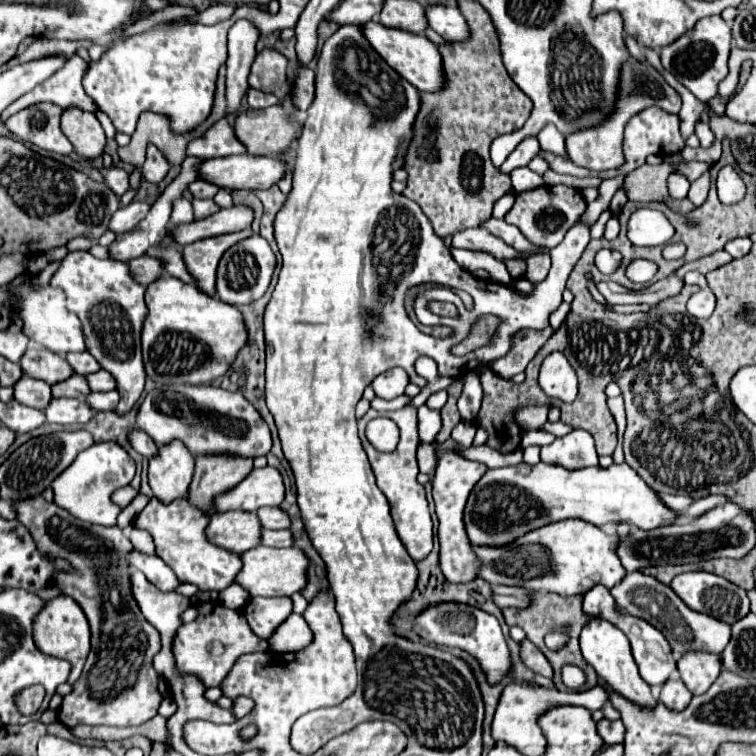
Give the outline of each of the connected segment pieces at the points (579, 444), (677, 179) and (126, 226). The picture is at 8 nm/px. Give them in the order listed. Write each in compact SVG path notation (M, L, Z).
M573 430L563 438L555 438L553 444L542 446L541 461L563 466L567 470L579 470L599 464L593 438L585 430Z
M673 172L669 178L667 178L667 186L669 194L673 198L682 199L685 198L689 191L689 180L679 174L679 172Z
M131 202L129 206L119 208L119 210L111 216L109 230L115 232L115 234L123 234L123 232L133 230L133 228L147 216L147 210L149 210L149 208L151 208L151 206L145 204L145 202Z

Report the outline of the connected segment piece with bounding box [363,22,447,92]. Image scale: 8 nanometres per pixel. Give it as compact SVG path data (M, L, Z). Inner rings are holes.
M367 22L363 26L365 38L371 42L371 46L383 56L383 60L397 70L407 82L411 82L421 92L441 92L447 84L445 70L443 70L443 58L439 54L439 48L423 34L407 34L405 30L391 30L379 22Z

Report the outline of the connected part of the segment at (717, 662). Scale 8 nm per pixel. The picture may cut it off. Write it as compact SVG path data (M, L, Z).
M691 650L691 652L685 652L677 662L677 670L681 674L681 680L685 682L685 686L695 696L709 690L709 686L719 676L721 668L723 668L721 656L711 654L711 652L695 652L695 650Z

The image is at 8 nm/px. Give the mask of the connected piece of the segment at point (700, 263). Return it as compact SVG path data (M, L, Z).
M721 250L721 252L715 252L715 254L707 256L707 258L701 258L701 260L689 262L678 270L685 270L685 274L693 270L707 274L707 272L711 272L711 270L715 270L715 268L719 268L719 266L723 266L723 264L731 262L731 260L733 260L733 258L731 258L731 256L729 256L725 250Z

